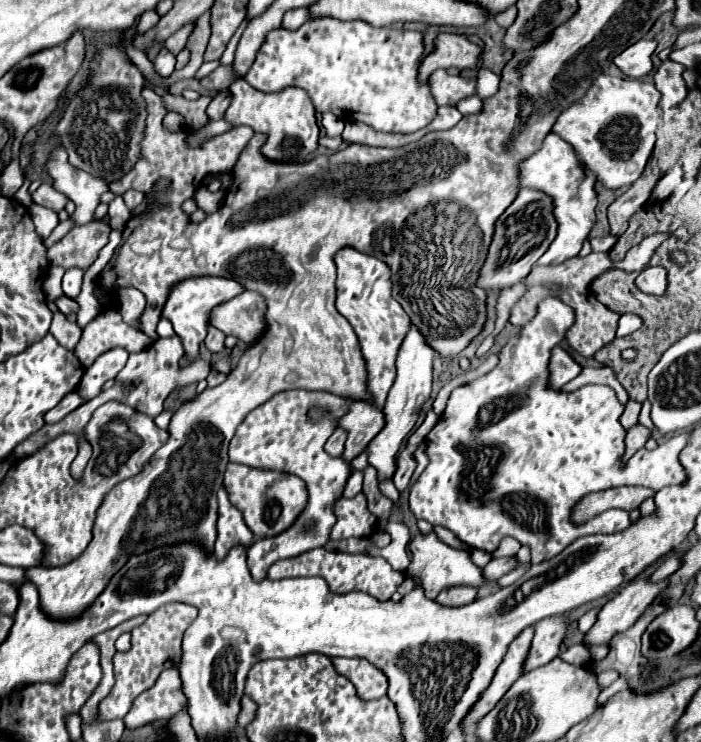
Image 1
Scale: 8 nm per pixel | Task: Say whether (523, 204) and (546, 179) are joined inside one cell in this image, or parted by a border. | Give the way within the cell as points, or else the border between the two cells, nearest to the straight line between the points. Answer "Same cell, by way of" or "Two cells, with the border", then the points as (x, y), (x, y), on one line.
Two cells, with the border (519, 190), (525, 188), (535, 189), (542, 191), (542, 193), (545, 193), (552, 199), (553, 214), (557, 223), (557, 237), (542, 256)

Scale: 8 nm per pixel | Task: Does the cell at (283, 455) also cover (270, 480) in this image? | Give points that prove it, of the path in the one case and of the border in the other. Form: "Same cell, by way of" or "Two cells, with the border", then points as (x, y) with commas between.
Two cells, with the border (236, 462), (248, 465), (248, 467), (254, 467), (254, 469), (283, 471), (297, 475), (306, 484), (309, 493)

